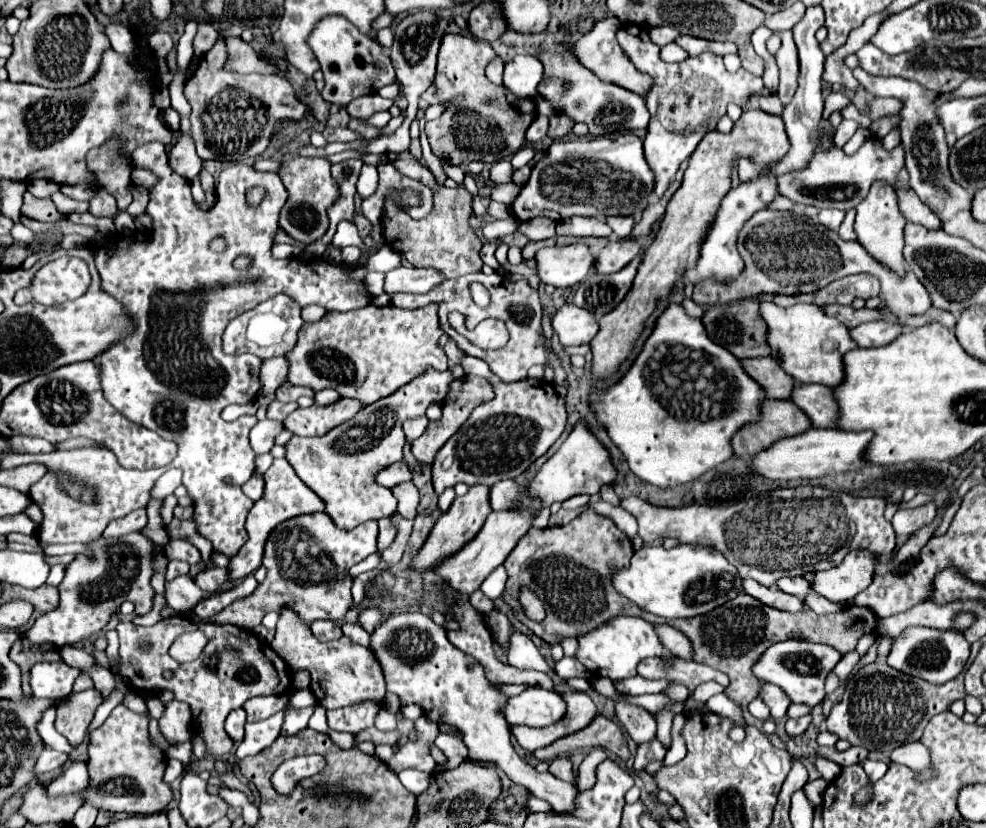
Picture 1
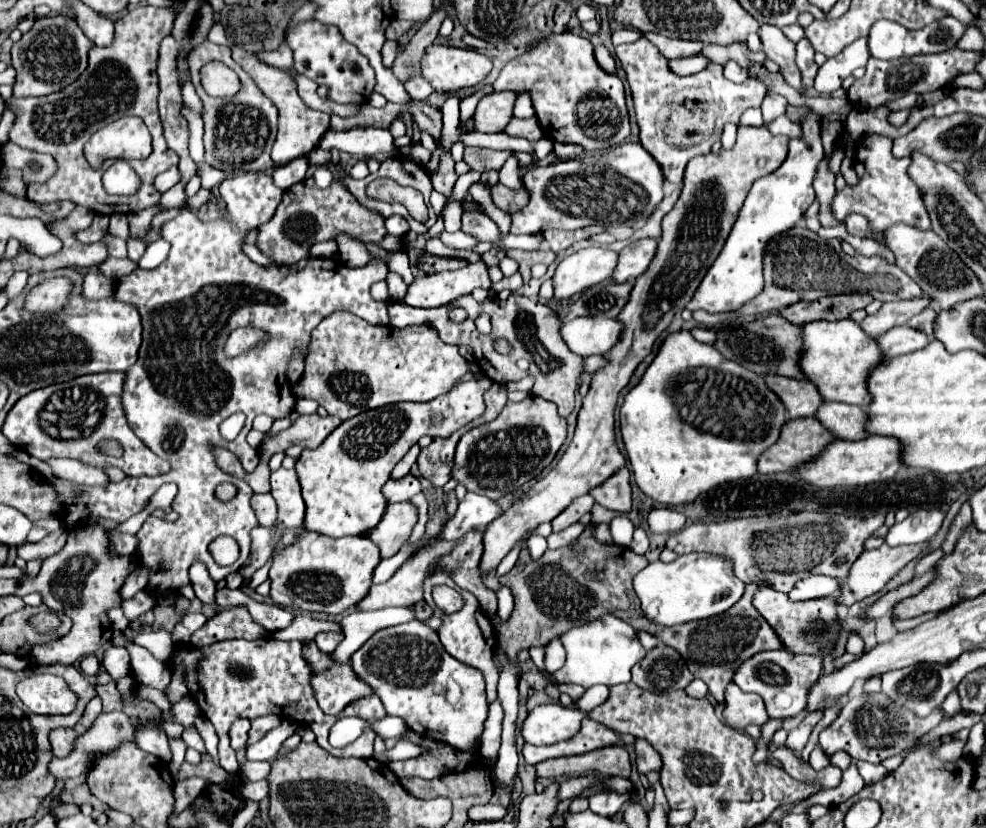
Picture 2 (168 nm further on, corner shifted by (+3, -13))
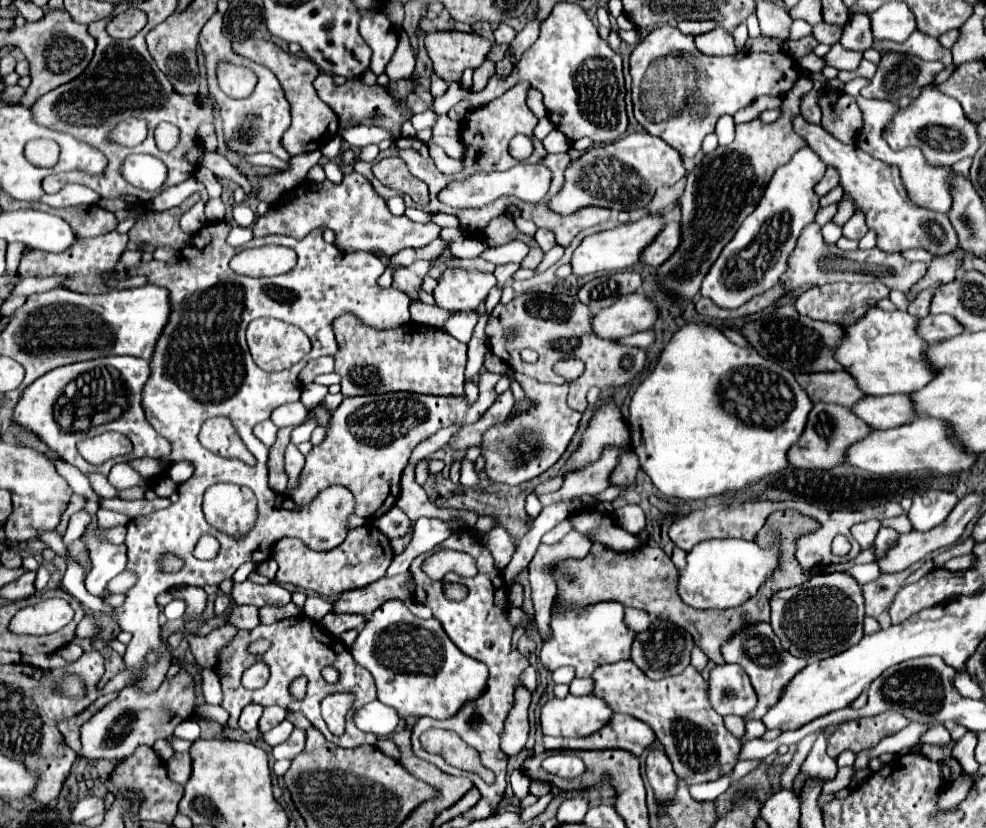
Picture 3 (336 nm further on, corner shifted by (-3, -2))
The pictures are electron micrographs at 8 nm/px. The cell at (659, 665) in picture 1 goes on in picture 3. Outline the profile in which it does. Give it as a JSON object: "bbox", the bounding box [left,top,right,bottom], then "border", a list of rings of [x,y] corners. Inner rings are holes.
{"bbox":[631,620,693,680],"border":[[[655,620],[647,632],[637,634],[633,648],[631,648],[631,660],[651,678],[651,680],[659,680],[659,678],[667,678],[667,676],[675,676],[681,674],[689,662],[691,662],[691,650],[693,650],[693,638],[687,630],[681,630],[679,626],[665,622],[665,620]]]}

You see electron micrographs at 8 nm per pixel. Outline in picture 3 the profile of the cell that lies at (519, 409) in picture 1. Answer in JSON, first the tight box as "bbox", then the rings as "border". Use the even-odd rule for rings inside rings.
{"bbox":[481,369,581,486],"border":[[[511,369],[503,376],[513,376],[520,383],[525,392],[525,398],[529,400],[531,406],[527,412],[511,416],[499,422],[497,426],[489,428],[481,440],[481,456],[485,458],[485,474],[493,482],[515,486],[543,474],[561,458],[561,454],[565,452],[569,440],[577,430],[581,414],[567,406],[565,384],[563,386],[541,384],[535,378],[529,378]]]}

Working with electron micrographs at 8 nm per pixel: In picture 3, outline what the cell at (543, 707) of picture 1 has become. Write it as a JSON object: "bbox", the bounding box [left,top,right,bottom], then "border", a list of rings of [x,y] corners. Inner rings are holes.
{"bbox":[541,696,613,736],"border":[[[597,696],[553,698],[541,708],[541,730],[547,736],[589,736],[605,726],[613,710]]]}

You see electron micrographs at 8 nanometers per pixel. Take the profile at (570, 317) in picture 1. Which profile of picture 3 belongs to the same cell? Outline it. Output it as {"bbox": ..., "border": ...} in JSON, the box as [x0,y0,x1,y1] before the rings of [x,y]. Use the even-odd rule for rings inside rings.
{"bbox":[591,294,657,340],"border":[[[627,294],[613,306],[599,310],[591,318],[591,328],[597,338],[619,340],[641,330],[649,330],[657,320],[655,304],[643,294]]]}

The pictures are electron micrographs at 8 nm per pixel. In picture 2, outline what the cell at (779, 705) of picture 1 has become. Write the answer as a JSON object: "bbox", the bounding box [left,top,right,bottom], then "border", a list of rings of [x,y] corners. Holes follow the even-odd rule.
{"bbox":[723,683,767,729],"border":[[[729,683],[725,689],[723,701],[725,725],[731,729],[745,729],[747,725],[763,725],[767,721],[767,711],[763,699],[757,693],[743,693],[735,683]]]}

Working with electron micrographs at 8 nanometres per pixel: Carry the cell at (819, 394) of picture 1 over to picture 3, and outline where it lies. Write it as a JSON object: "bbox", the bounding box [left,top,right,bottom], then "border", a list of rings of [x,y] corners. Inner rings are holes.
{"bbox":[851,394,913,428],"border":[[[893,394],[893,396],[865,396],[861,402],[855,402],[851,406],[853,414],[867,422],[871,428],[895,428],[909,420],[913,420],[911,412],[911,400],[907,394]]]}

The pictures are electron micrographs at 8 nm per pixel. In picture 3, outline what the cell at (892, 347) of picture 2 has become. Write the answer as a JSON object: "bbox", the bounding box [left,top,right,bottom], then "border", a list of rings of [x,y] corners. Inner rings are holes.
{"bbox":[917,314,965,344],"border":[[[929,314],[917,320],[917,334],[921,334],[921,338],[925,338],[929,344],[957,336],[961,332],[965,330],[949,314],[937,314],[937,316]]]}

